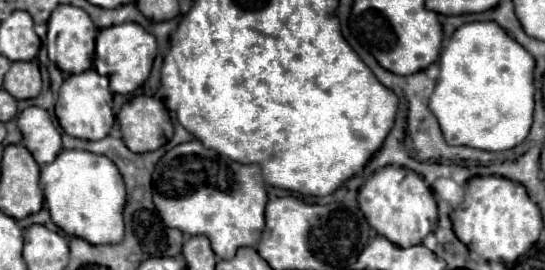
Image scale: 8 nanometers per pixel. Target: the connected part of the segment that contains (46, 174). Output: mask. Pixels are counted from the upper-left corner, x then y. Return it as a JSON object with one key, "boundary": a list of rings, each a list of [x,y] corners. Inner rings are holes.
{"boundary":[[[78,149],[62,151],[50,165],[42,165],[40,185],[54,225],[58,225],[66,235],[82,237],[94,245],[118,243],[122,239],[126,187],[116,165],[108,157]]]}

